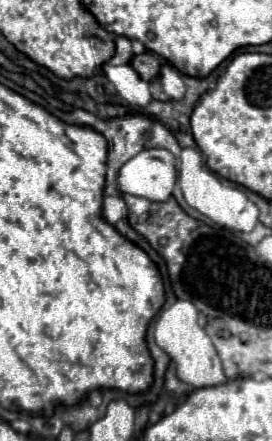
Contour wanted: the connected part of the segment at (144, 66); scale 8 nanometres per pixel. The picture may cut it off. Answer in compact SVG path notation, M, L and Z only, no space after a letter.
M146 51L146 53L140 53L140 55L134 55L132 61L130 61L132 69L144 79L144 81L152 81L156 79L156 75L160 73L160 59L158 55Z

